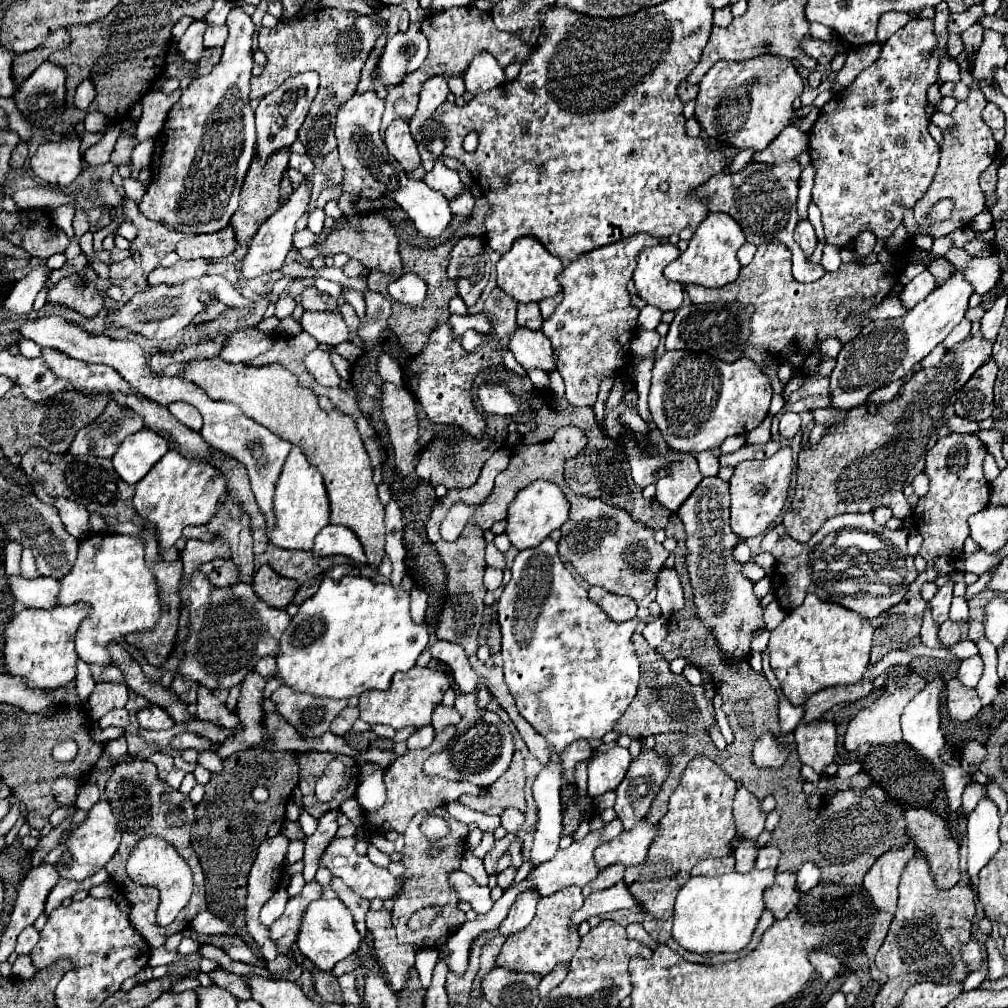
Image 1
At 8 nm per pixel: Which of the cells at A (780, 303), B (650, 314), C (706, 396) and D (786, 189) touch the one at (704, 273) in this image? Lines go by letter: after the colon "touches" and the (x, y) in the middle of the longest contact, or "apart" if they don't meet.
A: touches (715, 287)
B: apart
C: apart
D: touches (734, 221)

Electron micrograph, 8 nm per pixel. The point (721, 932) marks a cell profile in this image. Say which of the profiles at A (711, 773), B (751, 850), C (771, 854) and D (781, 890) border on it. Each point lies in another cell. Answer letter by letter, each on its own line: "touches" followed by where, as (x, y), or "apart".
A: touches (677, 895)
B: touches (745, 871)
C: touches (764, 868)
D: touches (766, 888)

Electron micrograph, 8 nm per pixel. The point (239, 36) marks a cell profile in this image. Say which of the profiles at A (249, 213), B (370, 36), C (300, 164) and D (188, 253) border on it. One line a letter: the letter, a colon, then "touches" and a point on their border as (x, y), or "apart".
A: touches (241, 191)
B: touches (250, 89)
C: apart
D: touches (207, 233)

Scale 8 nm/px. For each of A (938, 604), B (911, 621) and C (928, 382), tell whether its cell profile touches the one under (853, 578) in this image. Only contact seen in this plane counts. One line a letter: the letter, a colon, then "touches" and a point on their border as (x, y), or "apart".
A: apart
B: touches (901, 601)
C: touches (821, 525)

